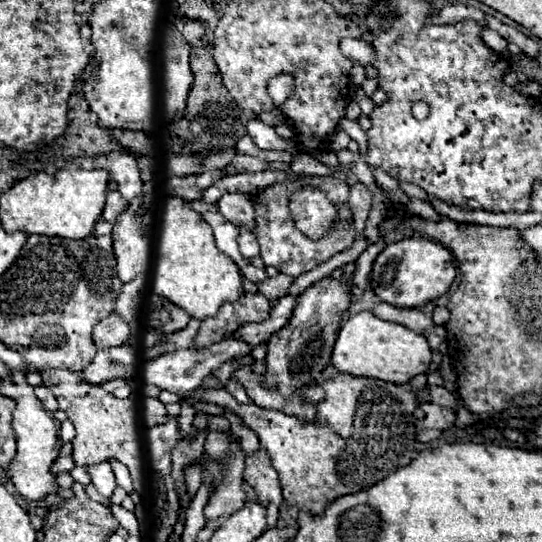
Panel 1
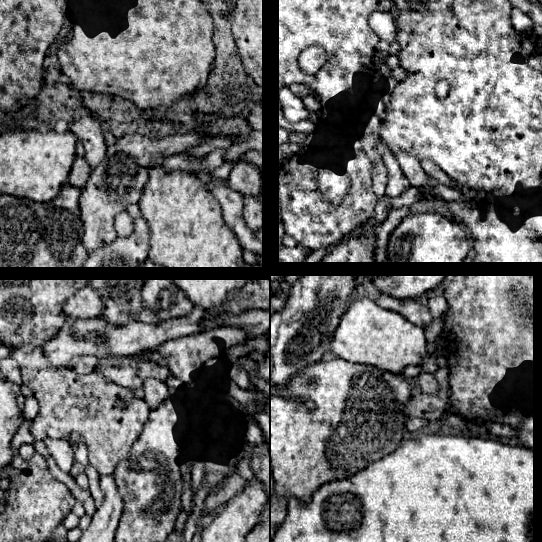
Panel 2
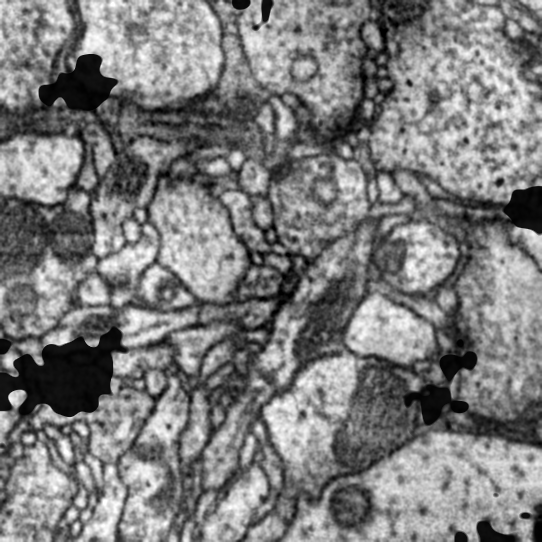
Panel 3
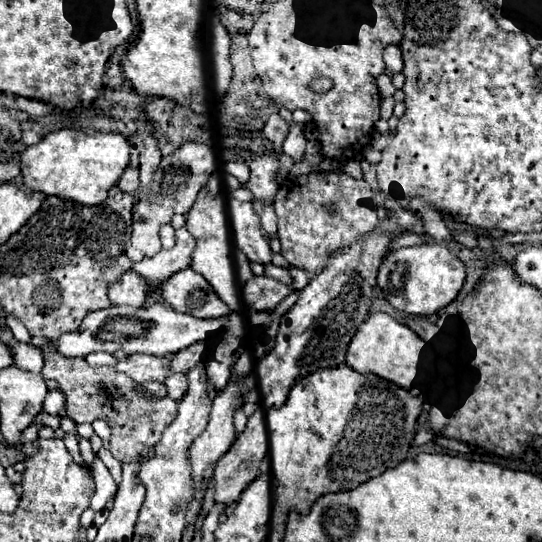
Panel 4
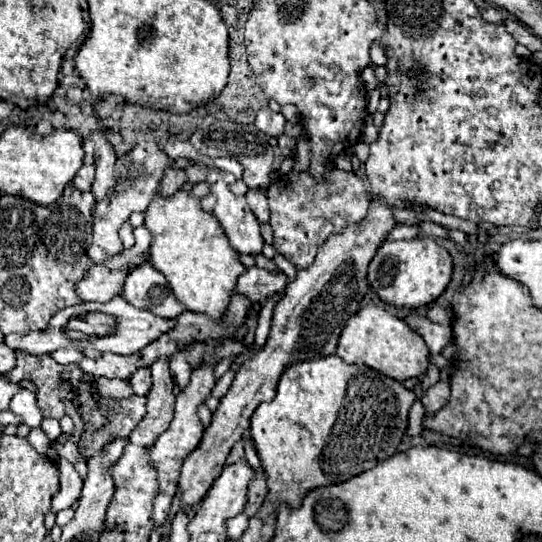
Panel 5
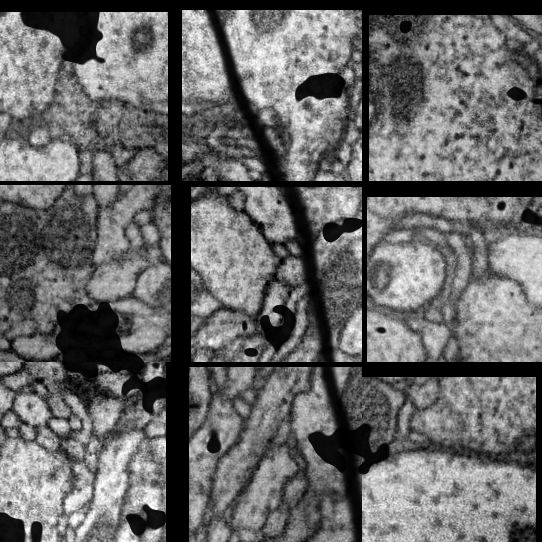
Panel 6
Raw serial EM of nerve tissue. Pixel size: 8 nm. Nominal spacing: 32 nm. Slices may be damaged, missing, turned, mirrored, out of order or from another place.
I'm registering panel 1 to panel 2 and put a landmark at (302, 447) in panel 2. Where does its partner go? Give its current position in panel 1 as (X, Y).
(311, 462)

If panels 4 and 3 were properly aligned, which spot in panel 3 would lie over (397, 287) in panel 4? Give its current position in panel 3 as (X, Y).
(392, 265)

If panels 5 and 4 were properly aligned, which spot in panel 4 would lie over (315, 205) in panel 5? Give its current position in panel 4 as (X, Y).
(322, 210)

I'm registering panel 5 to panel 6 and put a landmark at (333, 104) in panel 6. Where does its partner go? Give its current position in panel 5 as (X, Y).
(351, 104)

